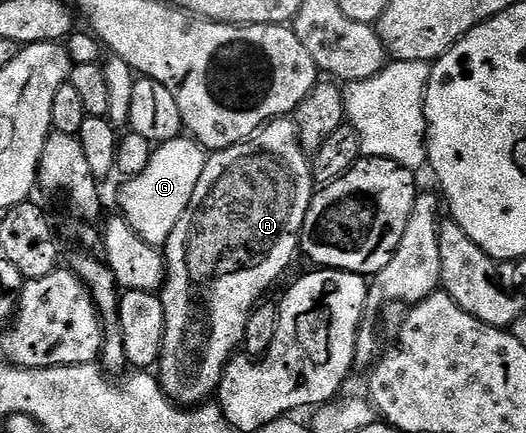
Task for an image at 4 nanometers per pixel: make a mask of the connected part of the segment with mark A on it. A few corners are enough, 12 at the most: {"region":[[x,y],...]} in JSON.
{"region":[[290,117],[208,157],[165,247],[159,387],[218,391],[300,253]]}

